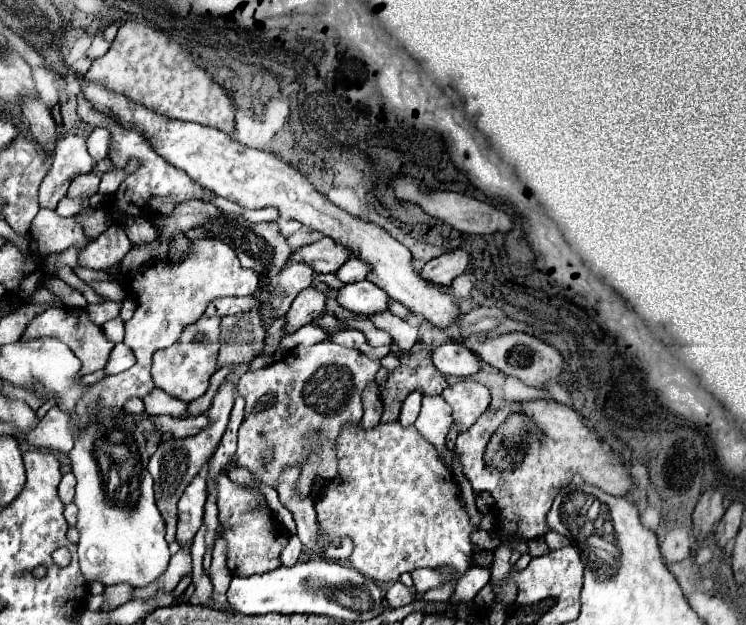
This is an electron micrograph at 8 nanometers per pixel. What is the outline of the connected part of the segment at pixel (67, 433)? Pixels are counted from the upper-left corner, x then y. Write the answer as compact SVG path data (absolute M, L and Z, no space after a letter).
M52 407L46 413L46 417L30 431L26 441L28 441L28 445L38 447L38 449L68 453L74 445L70 417L62 409Z

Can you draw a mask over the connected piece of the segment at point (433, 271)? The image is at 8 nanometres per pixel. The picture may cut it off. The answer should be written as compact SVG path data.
M454 251L454 253L446 253L440 255L432 261L428 261L422 269L420 275L424 281L432 283L432 285L442 285L448 287L452 283L452 279L456 279L460 273L464 273L468 269L468 253L466 251Z

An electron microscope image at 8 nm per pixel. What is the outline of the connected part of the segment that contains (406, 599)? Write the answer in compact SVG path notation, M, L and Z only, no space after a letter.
M398 581L398 583L392 583L390 589L386 591L386 601L388 601L390 607L396 609L396 607L404 607L404 605L412 603L414 601L414 595L412 595L412 591L406 585L402 585Z

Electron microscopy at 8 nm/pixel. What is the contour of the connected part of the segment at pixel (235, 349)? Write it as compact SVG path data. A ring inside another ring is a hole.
M236 313L236 315L224 317L220 321L222 349L218 353L218 369L226 367L226 365L250 363L262 351L264 337L266 337L266 325L262 325L262 315L260 313Z

